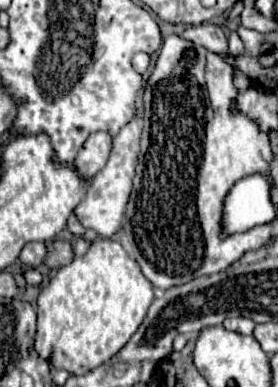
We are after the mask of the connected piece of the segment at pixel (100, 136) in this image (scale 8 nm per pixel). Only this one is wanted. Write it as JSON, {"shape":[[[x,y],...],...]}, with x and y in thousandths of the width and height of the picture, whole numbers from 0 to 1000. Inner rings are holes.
{"shape":[[[327,344],[299,380],[284,385],[263,432],[299,452],[299,463],[342,457],[385,421],[399,395],[399,349],[392,344]]]}

